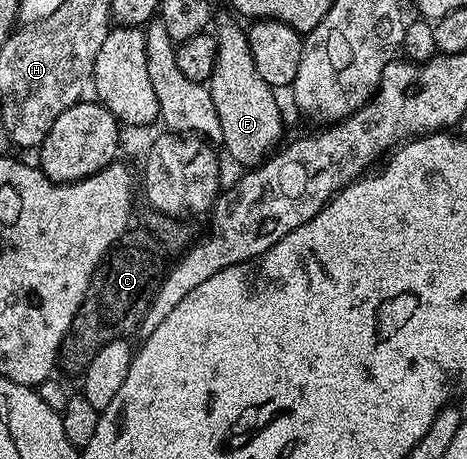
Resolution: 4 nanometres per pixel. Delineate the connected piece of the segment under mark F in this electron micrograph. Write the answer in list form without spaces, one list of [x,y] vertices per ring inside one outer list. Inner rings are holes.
[[[220,16],[217,17],[216,27],[212,32],[218,39],[218,50],[216,66],[213,67],[208,87],[220,117],[221,145],[225,146],[234,161],[242,164],[241,167],[252,168],[259,165],[278,146],[276,144],[282,136],[282,112],[276,100],[277,93],[260,78],[255,63],[252,62],[247,29],[241,28],[237,19],[234,21]]]

